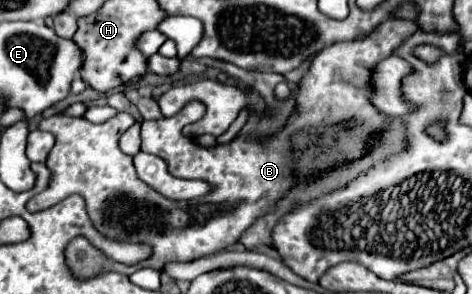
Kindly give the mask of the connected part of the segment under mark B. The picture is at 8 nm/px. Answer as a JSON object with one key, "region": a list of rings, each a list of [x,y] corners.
{"region":[[[385,20],[365,38],[337,42],[335,46],[321,50],[299,84],[301,88],[297,90],[297,110],[293,118],[265,148],[251,142],[247,136],[229,144],[217,144],[209,150],[195,146],[191,138],[181,134],[181,128],[190,124],[191,119],[200,119],[204,115],[205,105],[197,100],[187,102],[181,112],[171,118],[143,122],[141,146],[179,146],[175,176],[183,180],[203,180],[213,186],[209,194],[197,200],[165,198],[139,180],[131,156],[123,154],[117,146],[121,134],[135,124],[131,114],[117,114],[103,124],[59,114],[41,118],[39,130],[55,136],[55,144],[47,156],[47,166],[53,176],[49,188],[27,202],[27,210],[37,212],[39,200],[47,200],[49,196],[81,194],[93,226],[103,236],[119,242],[149,242],[149,246],[153,246],[153,254],[145,262],[137,262],[137,266],[115,266],[115,272],[127,276],[143,266],[161,270],[169,262],[191,262],[227,248],[239,240],[241,232],[249,228],[257,216],[265,214],[273,202],[297,182],[297,176],[313,176],[323,168],[359,158],[365,152],[367,138],[385,124],[383,114],[369,104],[371,68],[379,60],[389,58],[405,36],[413,32],[415,24],[409,20]]]}

